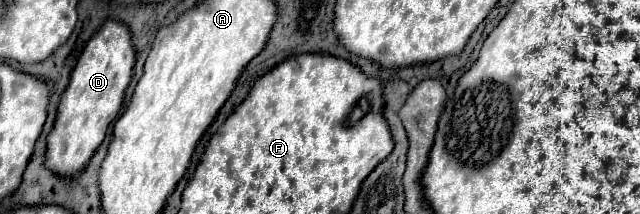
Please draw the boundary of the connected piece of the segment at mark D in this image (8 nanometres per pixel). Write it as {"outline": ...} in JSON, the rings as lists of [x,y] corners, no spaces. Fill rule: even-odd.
{"outline":[[[106,21],[88,41],[70,75],[70,83],[58,103],[58,117],[48,135],[46,167],[58,177],[78,175],[104,141],[110,123],[116,119],[126,87],[132,79],[136,51],[132,47],[130,29],[118,21]]]}

